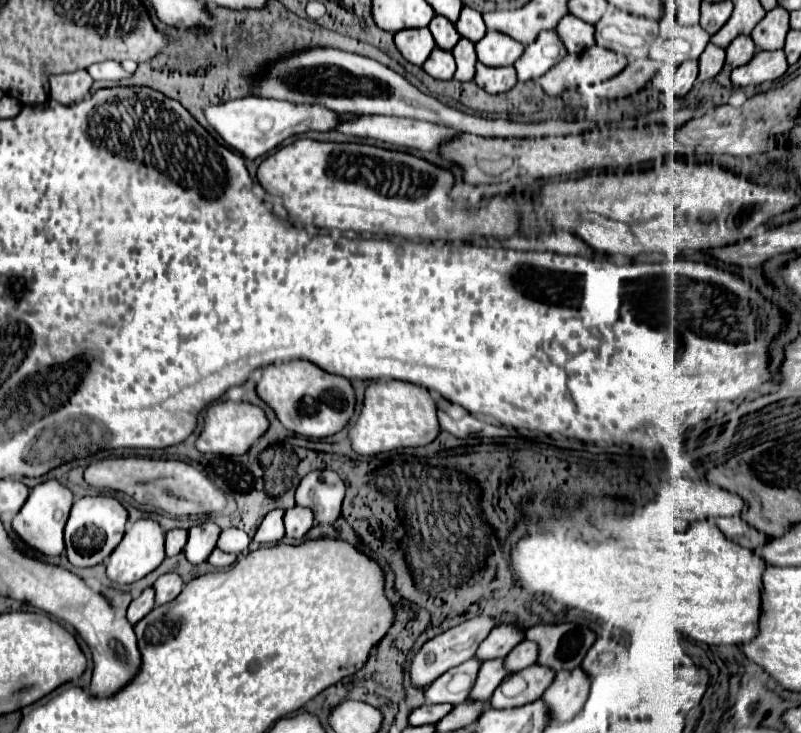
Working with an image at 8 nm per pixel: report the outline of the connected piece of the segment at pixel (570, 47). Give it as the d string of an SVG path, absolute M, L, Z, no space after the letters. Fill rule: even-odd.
M565 15L557 23L555 33L559 35L559 39L563 41L563 45L569 53L579 53L579 51L595 45L595 37L593 37L595 27L573 15Z

